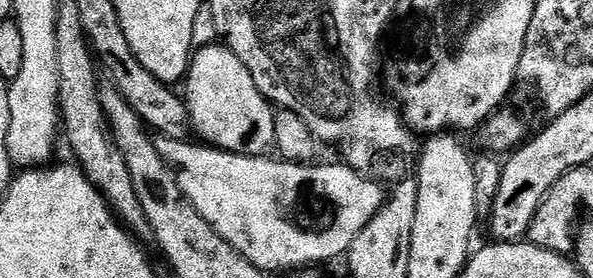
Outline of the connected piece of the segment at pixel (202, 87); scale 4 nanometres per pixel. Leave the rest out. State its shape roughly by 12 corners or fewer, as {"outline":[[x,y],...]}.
{"outline":[[224,43],[192,54],[183,96],[202,142],[274,148],[274,106]]}

